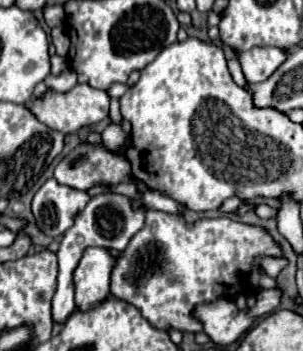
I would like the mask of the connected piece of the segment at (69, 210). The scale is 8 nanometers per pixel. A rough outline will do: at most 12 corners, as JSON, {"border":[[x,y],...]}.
{"border":[[47,179],[31,211],[47,237],[57,237],[85,209],[87,191]]}

